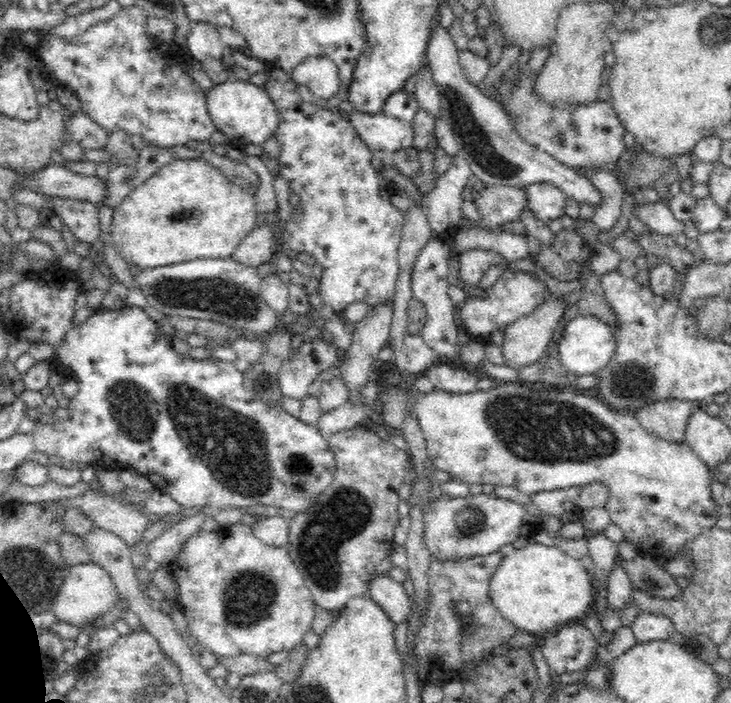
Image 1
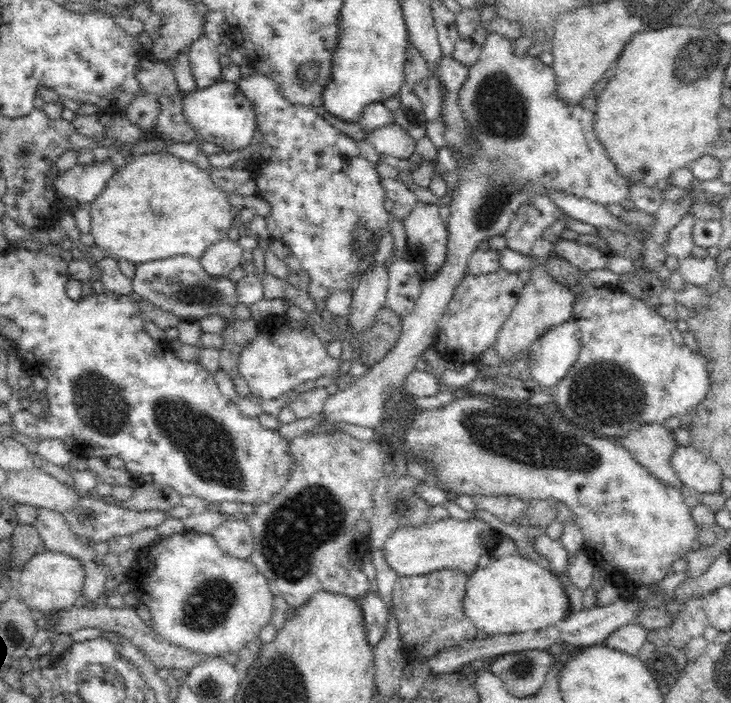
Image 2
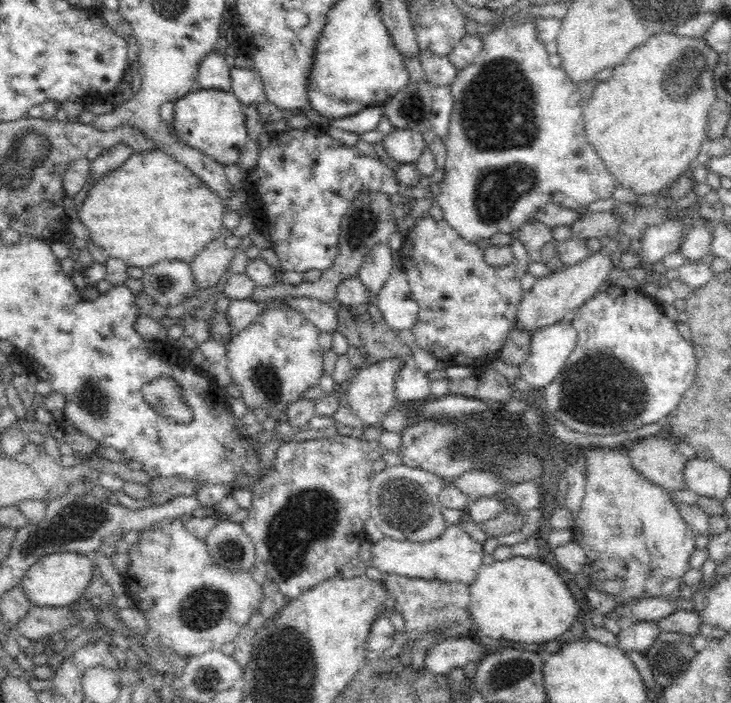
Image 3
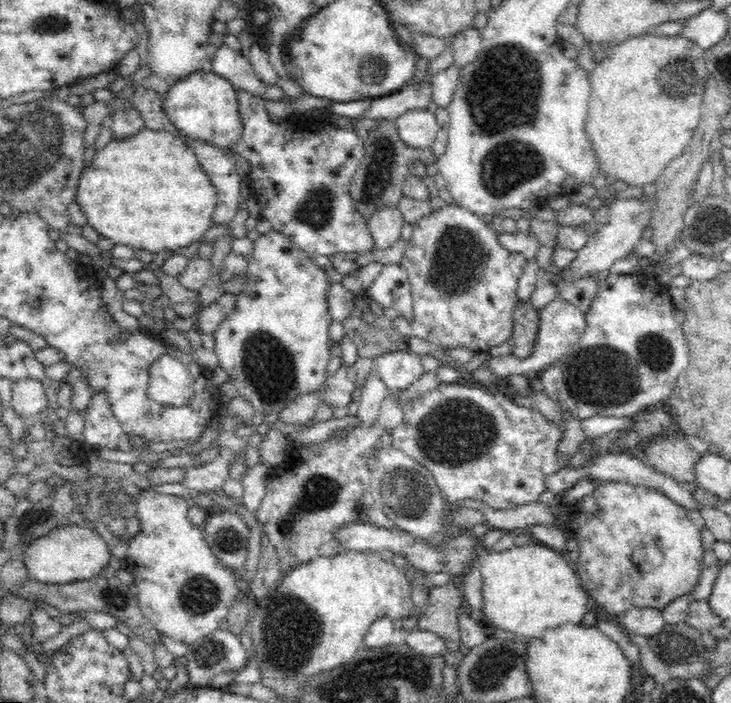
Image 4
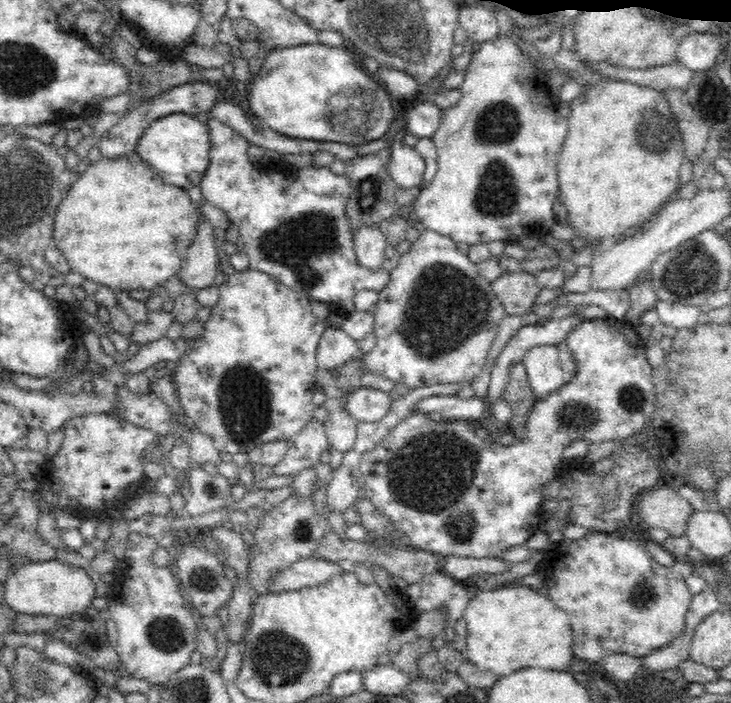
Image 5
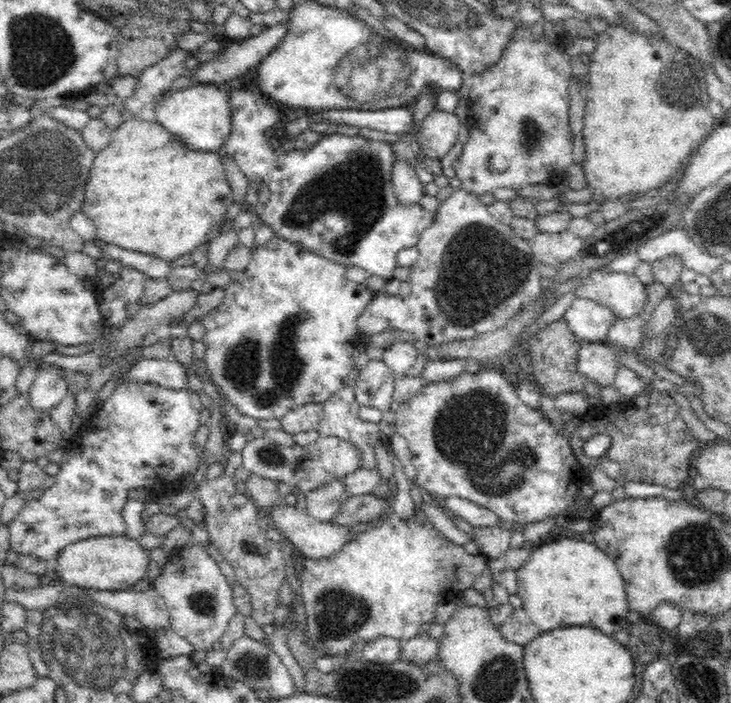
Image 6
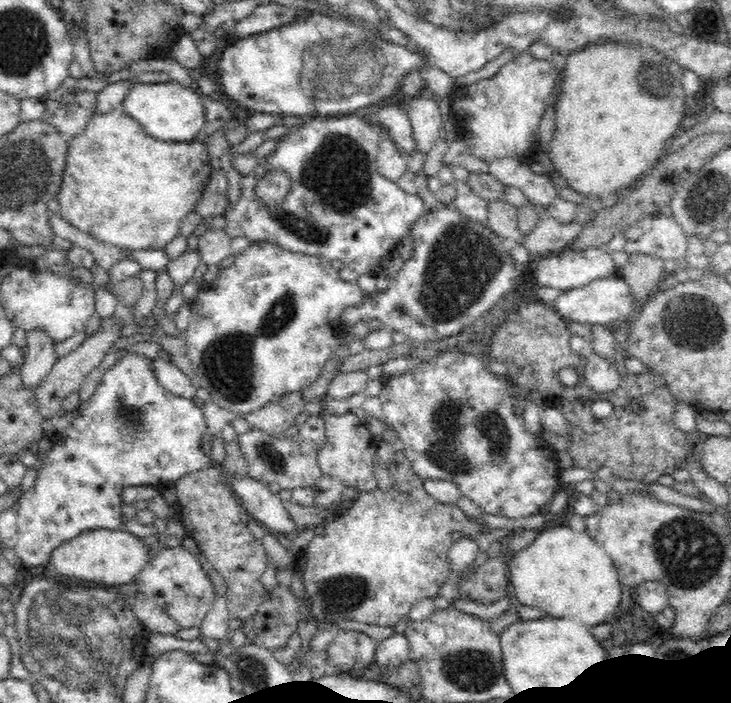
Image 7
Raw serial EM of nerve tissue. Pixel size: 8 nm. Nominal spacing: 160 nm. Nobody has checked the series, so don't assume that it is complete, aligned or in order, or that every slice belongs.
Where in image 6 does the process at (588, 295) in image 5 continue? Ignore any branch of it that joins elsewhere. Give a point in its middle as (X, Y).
(674, 242)

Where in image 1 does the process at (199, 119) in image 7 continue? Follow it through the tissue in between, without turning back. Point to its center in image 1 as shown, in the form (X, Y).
(242, 110)

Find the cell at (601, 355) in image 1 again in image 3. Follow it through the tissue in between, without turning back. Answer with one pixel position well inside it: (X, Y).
(551, 348)

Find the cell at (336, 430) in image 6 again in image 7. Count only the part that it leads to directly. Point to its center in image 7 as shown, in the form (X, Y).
(350, 450)

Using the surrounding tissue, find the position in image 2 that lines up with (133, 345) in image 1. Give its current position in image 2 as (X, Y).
(112, 338)

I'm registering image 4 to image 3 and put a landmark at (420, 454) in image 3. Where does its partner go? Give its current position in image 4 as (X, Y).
(422, 439)

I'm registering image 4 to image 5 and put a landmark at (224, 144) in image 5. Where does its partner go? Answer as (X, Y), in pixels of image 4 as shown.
(240, 106)

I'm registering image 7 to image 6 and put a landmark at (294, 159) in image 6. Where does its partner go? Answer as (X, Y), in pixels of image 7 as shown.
(275, 151)

